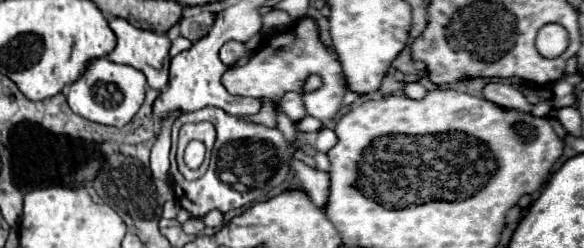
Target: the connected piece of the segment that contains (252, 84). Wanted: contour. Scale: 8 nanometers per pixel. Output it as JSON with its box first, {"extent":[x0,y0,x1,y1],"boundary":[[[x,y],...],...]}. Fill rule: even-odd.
{"extent":[222,19,346,127],"boundary":[[[302,19],[296,23],[294,29],[266,37],[256,55],[244,65],[244,67],[228,67],[228,71],[222,75],[222,85],[234,93],[234,95],[246,95],[256,97],[264,101],[264,109],[256,117],[246,117],[248,121],[256,121],[268,127],[276,127],[276,113],[274,105],[280,101],[280,97],[288,91],[296,91],[302,95],[308,115],[324,121],[324,119],[336,119],[342,109],[342,97],[346,93],[346,79],[340,69],[340,63],[336,57],[320,43],[318,29],[312,19]],[[310,75],[318,75],[322,79],[322,85],[316,91],[304,91],[304,83]]]}

